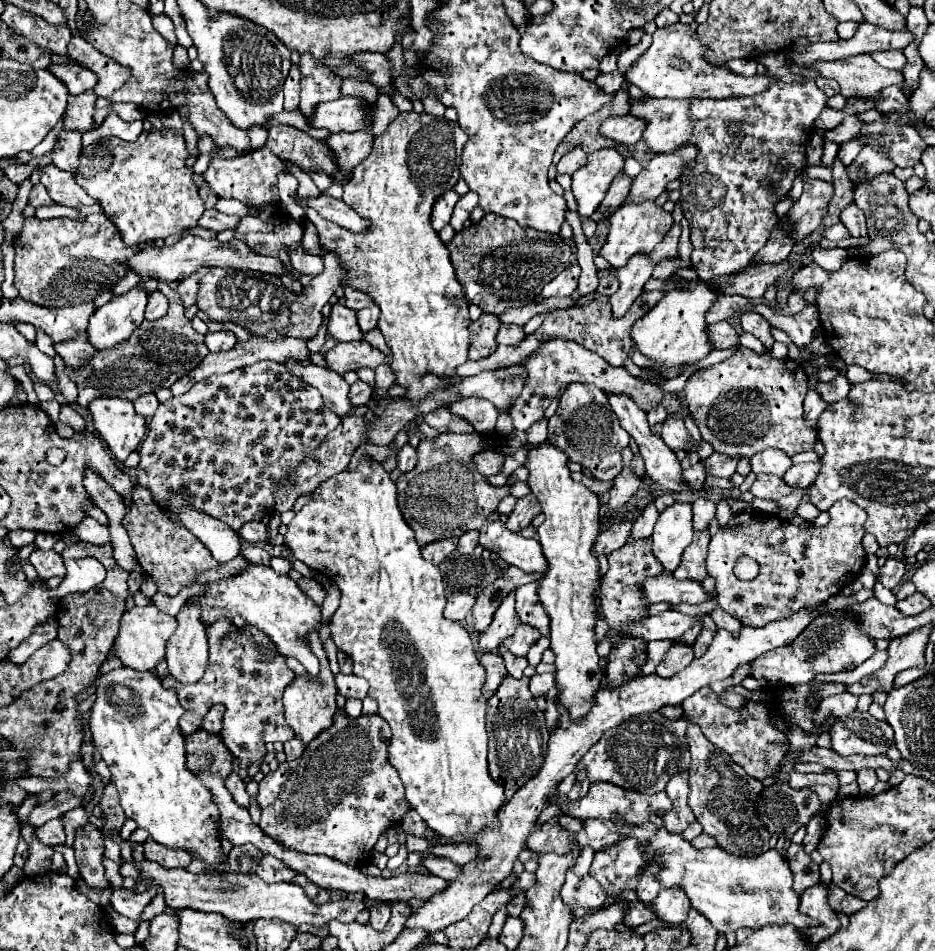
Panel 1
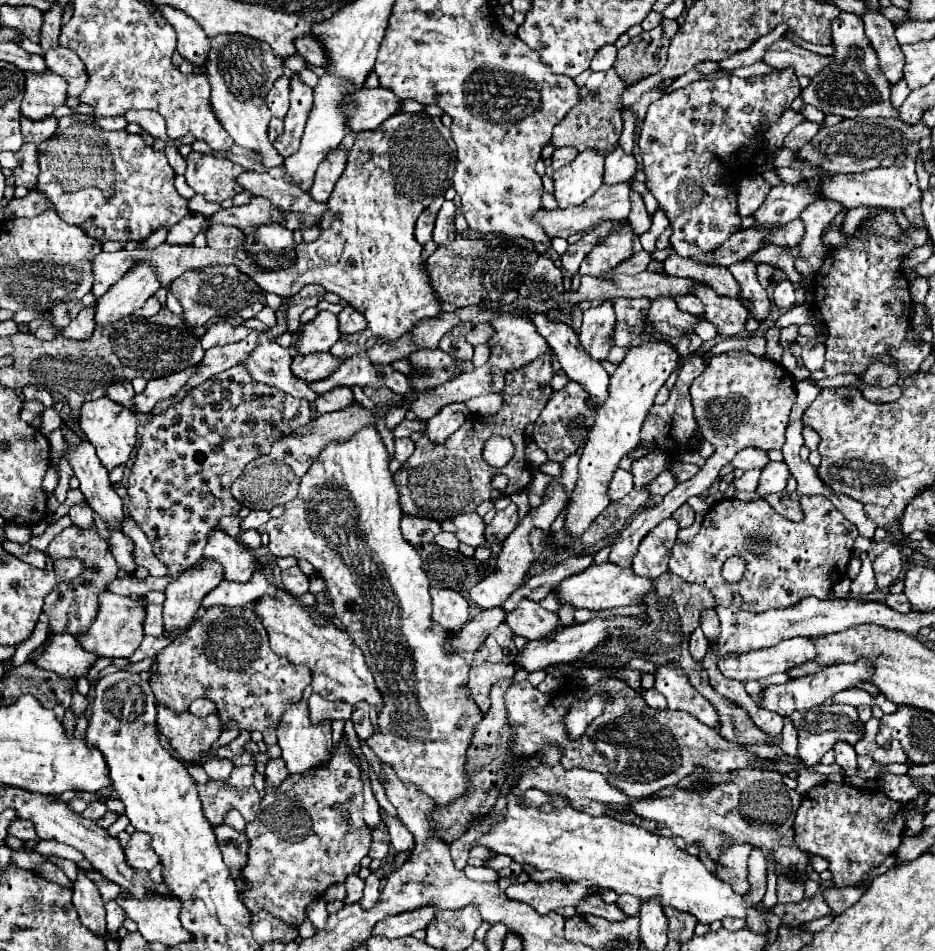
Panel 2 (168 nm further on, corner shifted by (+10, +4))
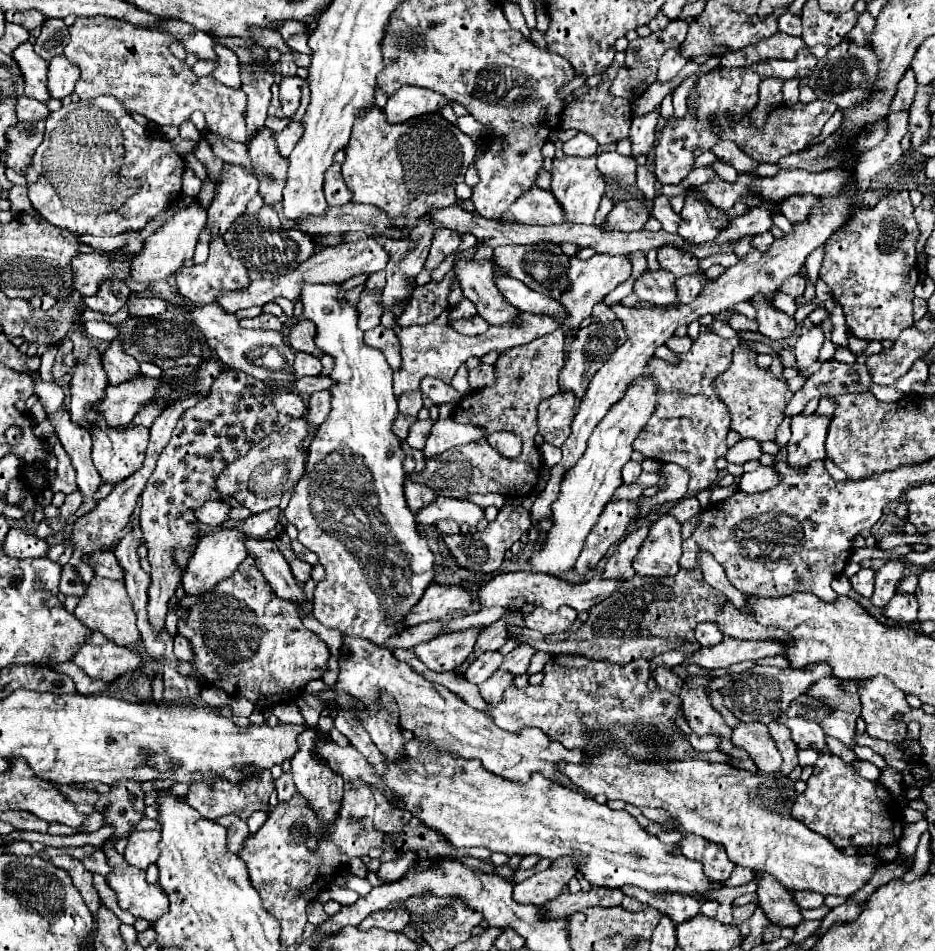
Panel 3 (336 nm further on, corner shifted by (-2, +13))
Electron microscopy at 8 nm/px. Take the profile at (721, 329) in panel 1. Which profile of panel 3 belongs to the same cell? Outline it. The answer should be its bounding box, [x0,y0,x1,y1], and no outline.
[633,269,677,305]

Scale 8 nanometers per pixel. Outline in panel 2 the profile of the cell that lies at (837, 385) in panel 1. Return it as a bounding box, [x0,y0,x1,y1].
[791,378,821,420]

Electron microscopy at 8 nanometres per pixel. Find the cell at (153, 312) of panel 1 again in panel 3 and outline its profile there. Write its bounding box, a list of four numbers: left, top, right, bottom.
[129,297,167,317]

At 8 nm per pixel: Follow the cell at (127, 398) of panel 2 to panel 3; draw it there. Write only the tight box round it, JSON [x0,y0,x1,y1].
[103,339,139,385]

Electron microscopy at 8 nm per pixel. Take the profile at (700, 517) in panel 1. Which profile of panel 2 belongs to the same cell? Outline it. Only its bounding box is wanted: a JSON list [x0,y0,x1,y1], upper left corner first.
[673,504,695,528]

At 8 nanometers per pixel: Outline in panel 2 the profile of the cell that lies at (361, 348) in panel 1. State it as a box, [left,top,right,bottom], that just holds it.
[291,352,343,382]

